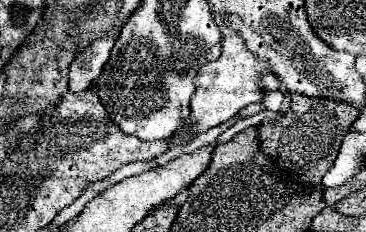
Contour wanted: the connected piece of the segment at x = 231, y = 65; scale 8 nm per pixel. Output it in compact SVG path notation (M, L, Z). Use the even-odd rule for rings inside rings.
M218 16L214 20L216 20L223 38L222 54L220 54L220 58L216 62L208 62L198 70L198 74L194 78L196 92L194 92L194 96L190 100L190 114L184 120L184 124L190 126L190 136L180 138L178 132L174 132L166 140L168 150L172 146L188 144L196 134L202 134L202 132L210 130L212 126L218 126L218 124L230 120L232 116L236 116L248 104L262 100L262 90L260 90L258 78L260 78L260 74L270 72L270 68L266 68L266 64L262 64L252 52L246 52L246 46L242 46L240 35L232 30L229 24L222 24L222 20L218 20Z

